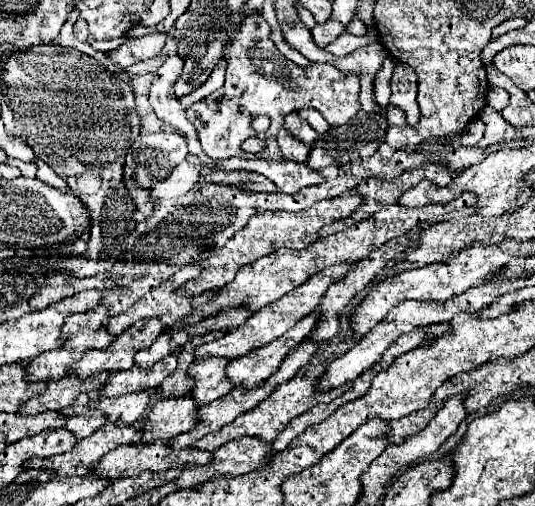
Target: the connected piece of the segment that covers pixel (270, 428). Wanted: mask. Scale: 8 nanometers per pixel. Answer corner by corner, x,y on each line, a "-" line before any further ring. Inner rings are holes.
297,374
295,378
291,378
291,380
287,380
287,382
279,384
279,386
275,386
275,390
273,390
259,406
255,406
253,410
249,410
249,412
245,412
245,414
239,414
231,424
223,426
223,430
209,432
207,436
195,440
195,442
191,444
191,448
215,452
215,450
221,448
223,444
227,444
227,442
231,442
231,440
237,440
237,438
243,438
243,436
255,436
255,438
259,438
259,440
263,440
263,442
273,442
275,436
277,436
277,432
281,432
283,426
287,426
287,422
291,422
291,420
297,418
299,414
311,410
315,404
327,404
327,402
339,398
339,396
351,386
351,382
349,382
349,384
341,386
341,388
337,388
337,390
317,392
317,390
315,390
315,382
319,382
319,378

